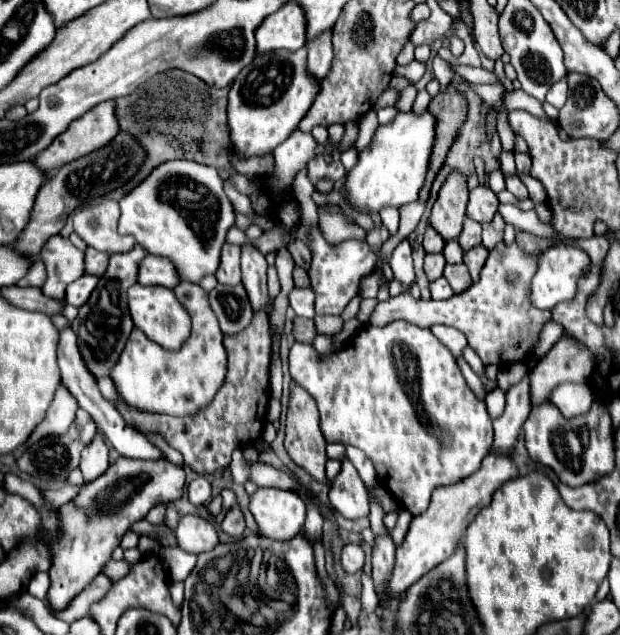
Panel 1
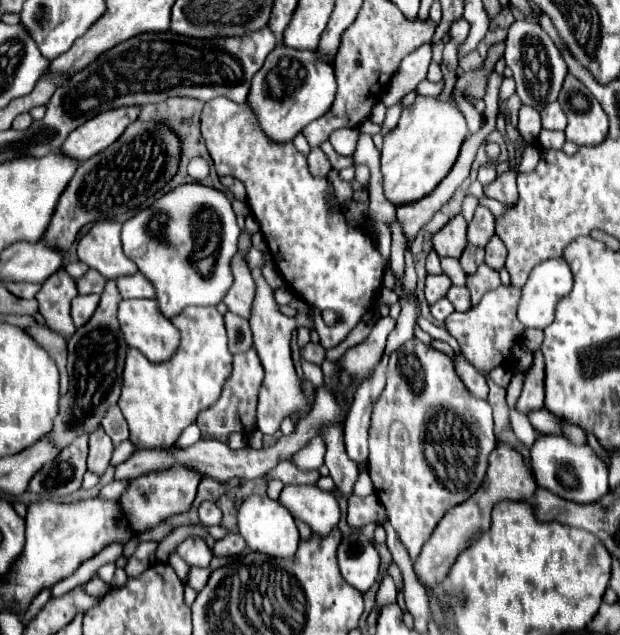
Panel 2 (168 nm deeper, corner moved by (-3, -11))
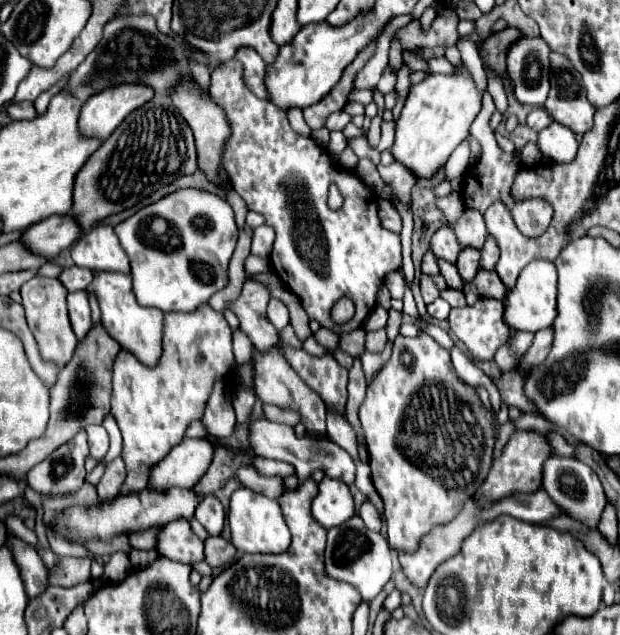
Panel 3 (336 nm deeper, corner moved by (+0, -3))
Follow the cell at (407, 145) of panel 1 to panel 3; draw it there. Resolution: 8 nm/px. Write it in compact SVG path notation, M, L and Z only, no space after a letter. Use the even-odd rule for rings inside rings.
M463 62L453 74L425 76L423 82L411 86L403 112L395 126L395 144L391 148L397 162L405 164L419 178L431 178L433 172L447 162L451 152L467 138L469 128L483 106L483 92L477 90L475 80Z

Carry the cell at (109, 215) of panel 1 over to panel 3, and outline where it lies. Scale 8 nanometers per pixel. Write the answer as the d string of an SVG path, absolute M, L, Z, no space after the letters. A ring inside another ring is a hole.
M99 224L85 232L73 246L71 256L77 266L89 270L113 270L121 274L129 274L129 258L121 248L113 226Z

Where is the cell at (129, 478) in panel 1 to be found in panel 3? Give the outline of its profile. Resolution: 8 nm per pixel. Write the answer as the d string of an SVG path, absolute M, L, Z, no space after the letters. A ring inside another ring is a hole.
M183 438L159 464L153 466L149 488L159 492L173 486L193 488L207 472L213 460L213 452L215 446L209 444L207 438Z

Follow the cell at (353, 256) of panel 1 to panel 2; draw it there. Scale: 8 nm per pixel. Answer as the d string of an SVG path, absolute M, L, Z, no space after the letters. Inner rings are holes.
M214 98L206 102L202 112L202 136L206 140L206 146L214 160L218 176L234 176L246 186L250 210L260 224L260 230L264 234L264 240L268 244L270 256L278 272L292 286L296 296L314 308L316 312L314 322L316 322L316 332L320 334L320 344L324 348L334 348L346 338L346 334L358 324L358 320L374 306L374 300L382 288L384 260L380 252L374 248L370 234L366 234L366 230L360 224L346 222L340 208L336 212L326 210L326 202L324 202L326 180L314 178L308 172L306 158L300 156L296 148L292 148L292 142L286 142L286 144L270 142L260 130L256 116L246 104L236 104L228 98ZM326 308L338 314L338 322L332 326L328 326L320 316L320 312Z

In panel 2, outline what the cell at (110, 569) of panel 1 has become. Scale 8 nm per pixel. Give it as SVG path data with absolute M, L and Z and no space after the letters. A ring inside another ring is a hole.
M94 576L90 582L86 582L84 588L86 588L86 592L92 592L94 596L104 596L106 592L110 592L110 584L100 580L98 576Z

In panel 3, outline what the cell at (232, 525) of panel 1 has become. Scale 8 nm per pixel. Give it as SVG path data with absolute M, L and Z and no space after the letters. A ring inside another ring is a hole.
M221 536L217 538L207 538L205 540L205 562L211 566L211 568L219 568L219 566L225 566L229 562L233 562L233 558L237 556L237 550L233 548L231 542L223 540Z

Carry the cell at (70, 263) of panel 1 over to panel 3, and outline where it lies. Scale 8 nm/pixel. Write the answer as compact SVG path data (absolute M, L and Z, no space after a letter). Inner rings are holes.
M33 276L33 280L25 282L21 286L21 298L23 298L23 308L27 314L27 324L37 340L41 358L45 362L53 362L55 366L63 368L75 352L77 338L73 336L69 316L67 316L67 288L57 280L57 278L43 278L43 276Z

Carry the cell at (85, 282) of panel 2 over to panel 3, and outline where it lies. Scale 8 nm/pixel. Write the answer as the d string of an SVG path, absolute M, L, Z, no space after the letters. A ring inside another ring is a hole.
M63 268L59 274L59 282L69 290L69 292L77 292L77 290L85 290L89 286L89 282L93 280L93 272L89 268Z

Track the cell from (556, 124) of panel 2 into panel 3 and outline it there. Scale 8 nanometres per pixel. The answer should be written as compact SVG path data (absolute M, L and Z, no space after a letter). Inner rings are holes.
M541 108L531 110L531 112L529 112L529 116L527 116L527 126L529 126L529 128L533 128L535 132L541 132L541 130L543 130L543 128L547 128L551 122L553 122L553 118L551 118L545 110L541 110Z

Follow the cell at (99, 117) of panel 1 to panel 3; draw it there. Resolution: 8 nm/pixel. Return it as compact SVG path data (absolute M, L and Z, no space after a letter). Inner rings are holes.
M115 84L93 94L81 110L81 132L97 138L107 138L113 130L139 106L149 102L155 90L145 84Z

